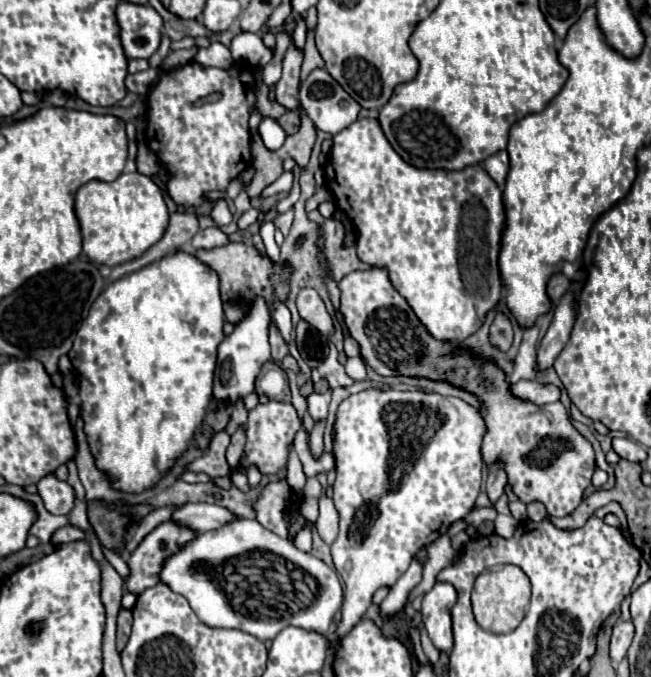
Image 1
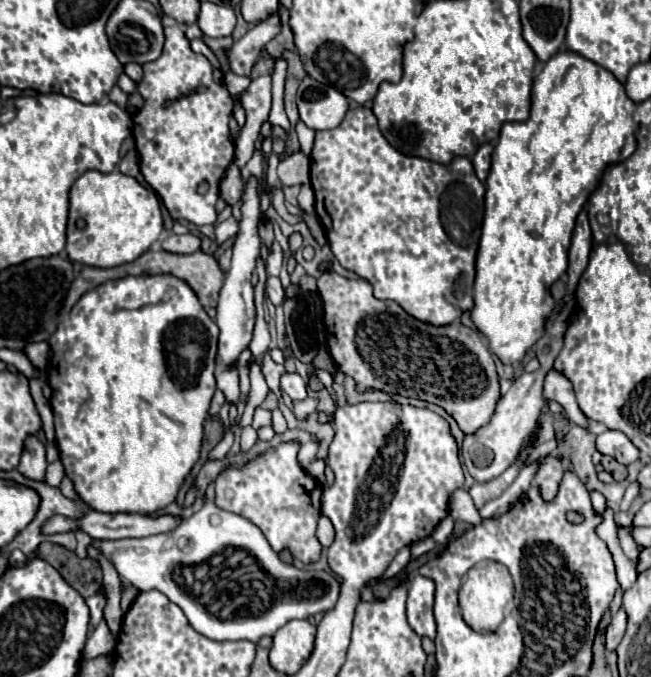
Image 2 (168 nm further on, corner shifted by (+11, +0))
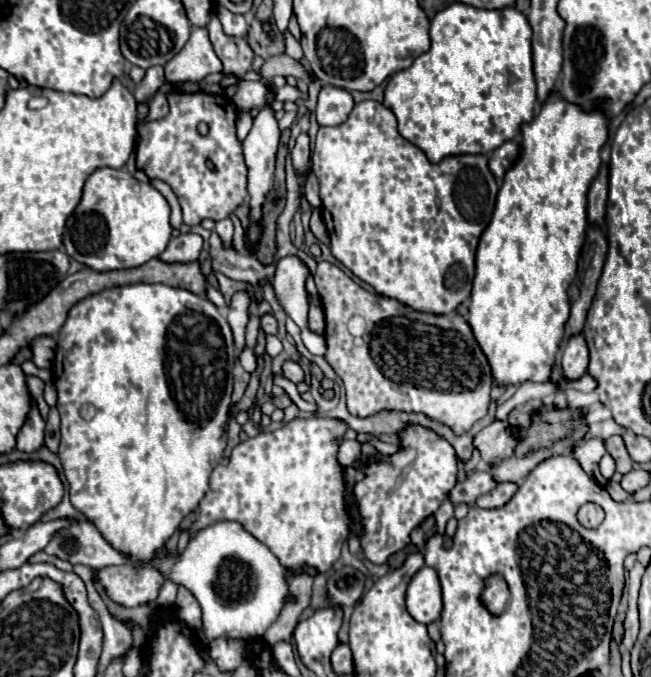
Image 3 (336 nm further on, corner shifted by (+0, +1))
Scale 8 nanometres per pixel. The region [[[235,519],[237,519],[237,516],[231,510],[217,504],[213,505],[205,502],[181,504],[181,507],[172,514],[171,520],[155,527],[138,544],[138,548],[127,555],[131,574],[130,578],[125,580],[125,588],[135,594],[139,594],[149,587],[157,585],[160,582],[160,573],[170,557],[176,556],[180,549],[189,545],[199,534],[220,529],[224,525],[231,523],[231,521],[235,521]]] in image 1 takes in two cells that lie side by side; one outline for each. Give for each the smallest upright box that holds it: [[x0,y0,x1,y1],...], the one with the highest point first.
[[171,502,237,534],[125,520,198,594]]

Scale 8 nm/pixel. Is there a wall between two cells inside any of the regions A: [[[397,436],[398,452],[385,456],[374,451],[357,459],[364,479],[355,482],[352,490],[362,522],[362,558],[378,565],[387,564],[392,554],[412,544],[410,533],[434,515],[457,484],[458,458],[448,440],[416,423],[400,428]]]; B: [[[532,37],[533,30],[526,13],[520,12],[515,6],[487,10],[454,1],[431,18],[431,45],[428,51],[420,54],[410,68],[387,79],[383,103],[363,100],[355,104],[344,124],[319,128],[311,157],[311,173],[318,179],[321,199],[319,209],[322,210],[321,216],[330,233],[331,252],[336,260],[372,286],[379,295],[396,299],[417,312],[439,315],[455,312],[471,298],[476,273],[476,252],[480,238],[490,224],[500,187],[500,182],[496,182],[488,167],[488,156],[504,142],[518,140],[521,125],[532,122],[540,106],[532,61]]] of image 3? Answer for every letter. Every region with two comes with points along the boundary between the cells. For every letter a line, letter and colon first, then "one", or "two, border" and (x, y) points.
A: one
B: two, border (382, 103), (395, 116), (397, 131), (433, 163), (462, 153), (487, 156)

